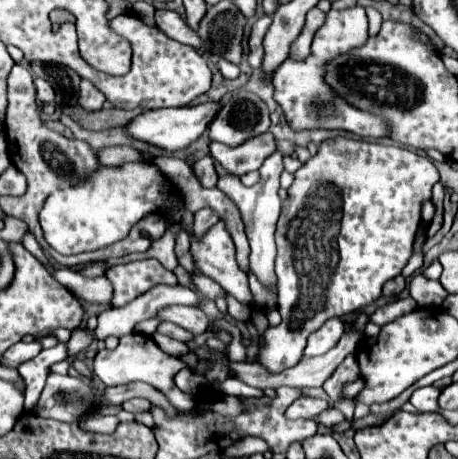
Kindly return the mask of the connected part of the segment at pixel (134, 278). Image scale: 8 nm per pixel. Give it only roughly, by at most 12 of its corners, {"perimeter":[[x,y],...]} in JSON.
{"perimeter":[[158,259],[112,267],[112,307],[124,307],[148,289],[176,285]]}

